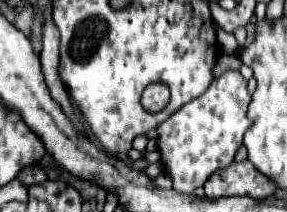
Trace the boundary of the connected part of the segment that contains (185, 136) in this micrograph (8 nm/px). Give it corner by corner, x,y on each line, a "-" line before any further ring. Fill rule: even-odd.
225,71
221,77
213,79
203,95
185,103
157,127
161,163
177,193
193,195
217,169
233,163
237,149
243,145
245,131
253,125
247,117
249,103
251,93
247,91
243,75
239,71

